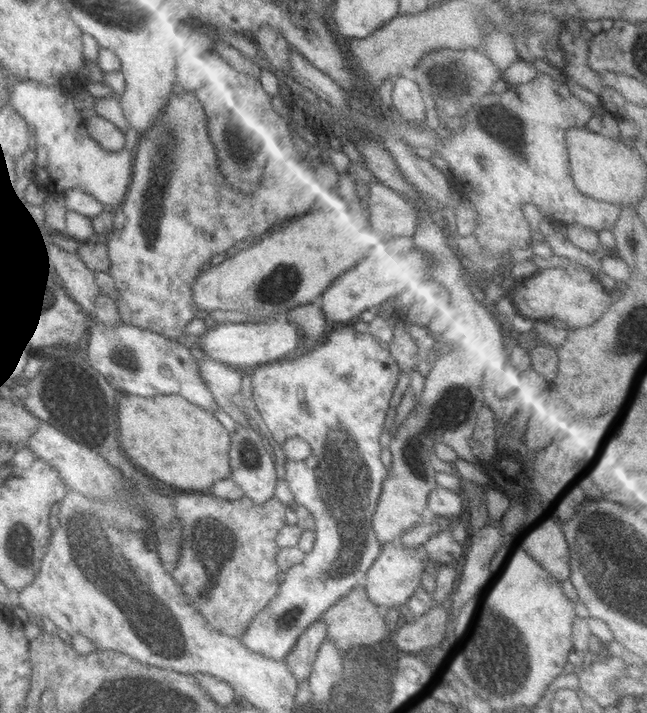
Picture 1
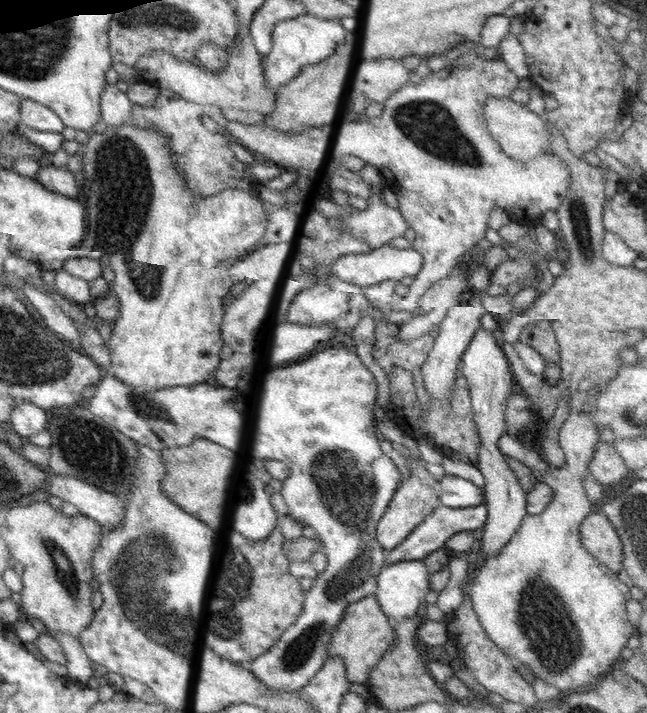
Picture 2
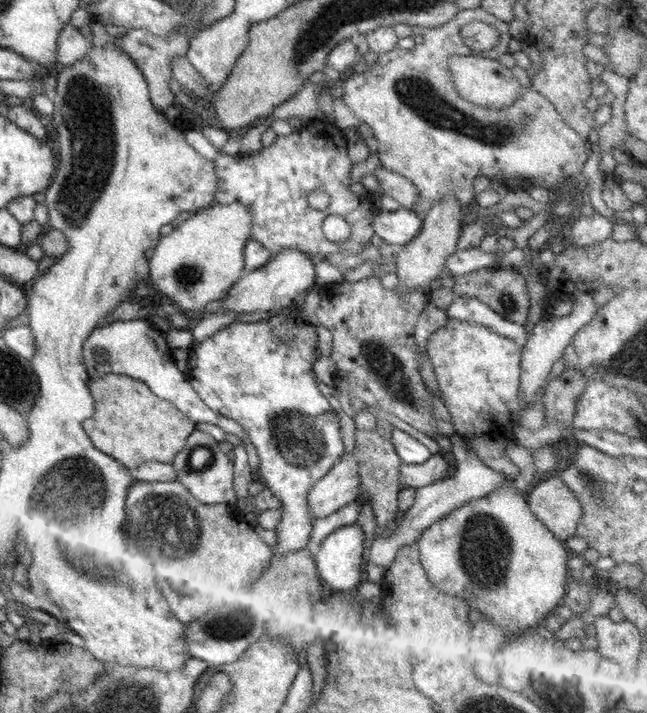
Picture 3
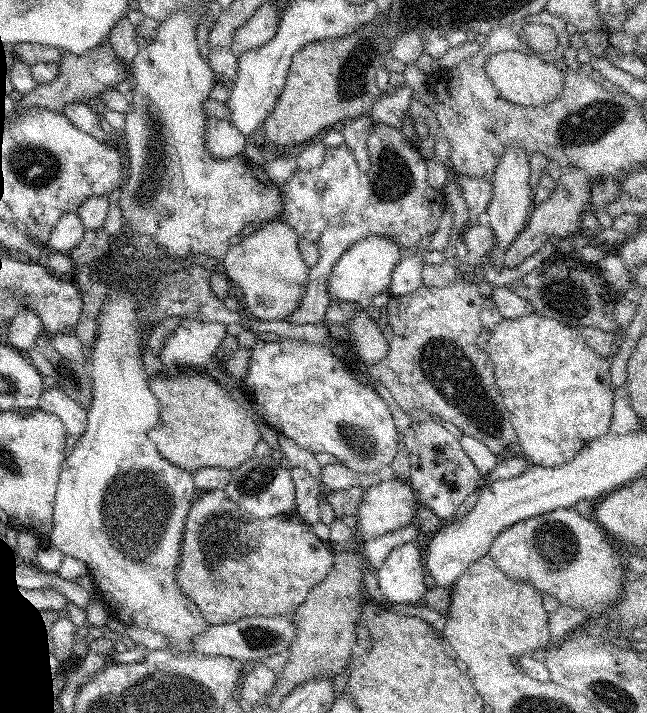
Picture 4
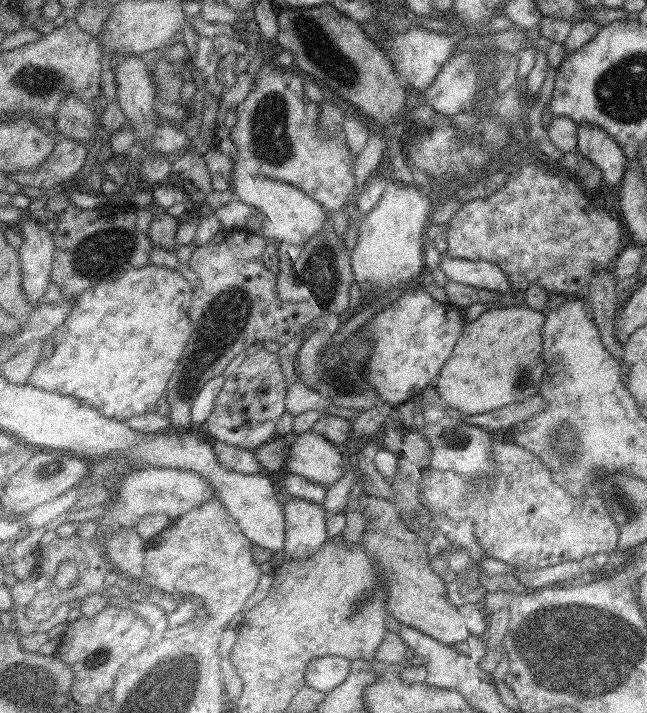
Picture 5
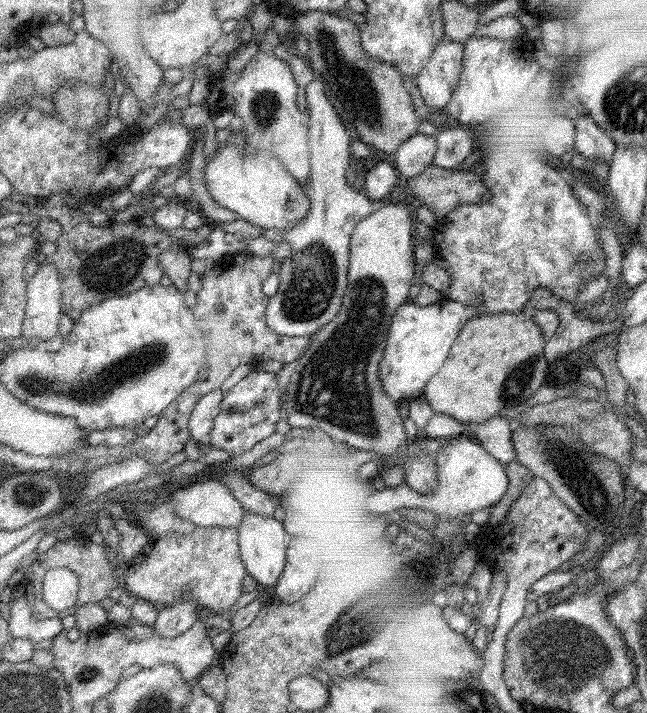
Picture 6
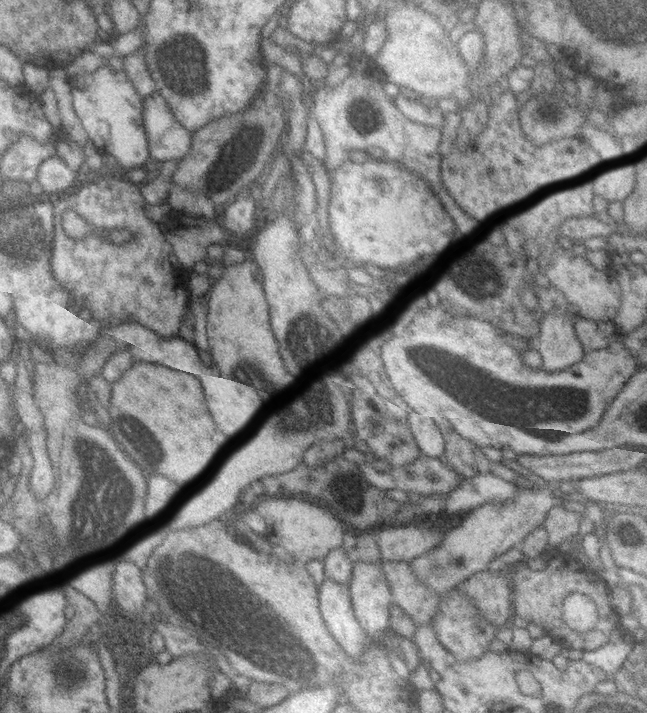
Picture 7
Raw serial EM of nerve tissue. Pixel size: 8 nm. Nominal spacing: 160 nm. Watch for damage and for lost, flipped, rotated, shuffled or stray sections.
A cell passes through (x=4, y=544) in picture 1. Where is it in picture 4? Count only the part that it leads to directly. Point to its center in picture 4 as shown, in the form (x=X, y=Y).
(x=15, y=459)

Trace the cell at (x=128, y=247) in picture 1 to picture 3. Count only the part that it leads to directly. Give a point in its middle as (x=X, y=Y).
(x=124, y=171)

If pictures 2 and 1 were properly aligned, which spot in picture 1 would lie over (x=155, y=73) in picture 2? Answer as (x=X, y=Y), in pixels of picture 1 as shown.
(x=207, y=23)

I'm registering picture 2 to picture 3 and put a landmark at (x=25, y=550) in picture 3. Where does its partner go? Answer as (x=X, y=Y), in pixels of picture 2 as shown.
(x=92, y=609)

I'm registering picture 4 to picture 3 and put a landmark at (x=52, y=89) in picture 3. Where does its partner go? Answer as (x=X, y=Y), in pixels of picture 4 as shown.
(x=115, y=97)

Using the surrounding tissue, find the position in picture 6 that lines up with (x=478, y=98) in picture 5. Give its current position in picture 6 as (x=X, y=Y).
(x=480, y=105)

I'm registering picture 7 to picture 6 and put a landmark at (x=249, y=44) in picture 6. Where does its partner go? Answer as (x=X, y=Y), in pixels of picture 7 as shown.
(x=361, y=82)

